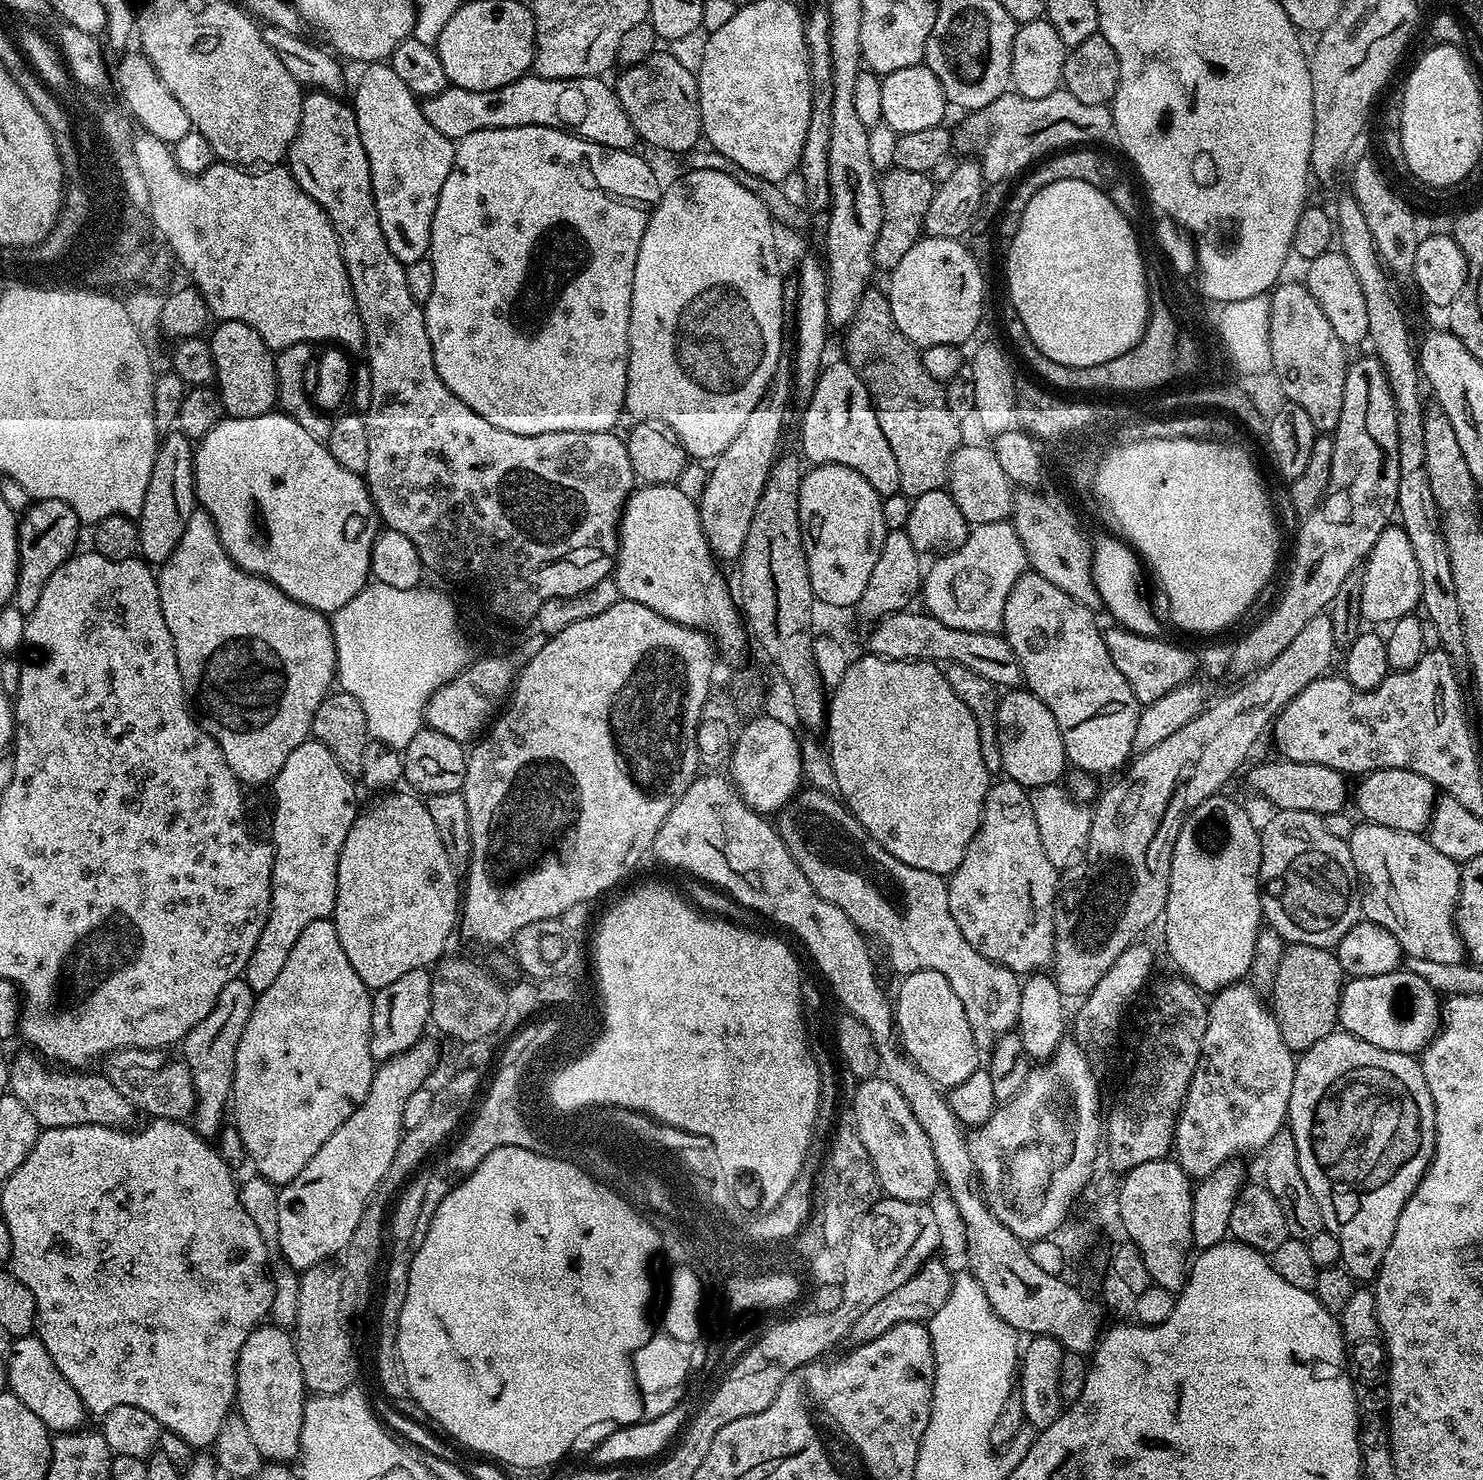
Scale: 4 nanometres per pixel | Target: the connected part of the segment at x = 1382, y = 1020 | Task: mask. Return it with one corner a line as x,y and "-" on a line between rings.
1407,970
1357,976
1345,983
1340,995
1339,1027
1382,1050
1423,1053
1436,1035
1441,1019
1442,1000
1436,989

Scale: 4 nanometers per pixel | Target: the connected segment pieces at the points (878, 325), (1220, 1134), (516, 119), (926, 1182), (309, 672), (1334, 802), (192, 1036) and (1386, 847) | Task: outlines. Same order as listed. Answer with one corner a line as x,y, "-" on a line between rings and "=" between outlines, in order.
883,291
865,292
843,336
843,359
860,375
868,388
872,406
880,417
880,424
886,434
886,442
890,442
890,450
894,450
894,462
898,462
900,492
909,498
915,498
943,489
948,482
950,458
962,443
960,420
956,417
959,415
948,405
945,385
930,378
929,371
922,364
921,349
911,344
902,330
898,330
898,322
894,322
894,314
890,314
890,302
=
1241,982
1215,993
1208,1004
1206,1034
1202,1038
1198,1066
1190,1078
1190,1090
1186,1090
1180,1117
1176,1119
1174,1159
1189,1178
1209,1176
1223,1164
1251,1152
1263,1153
1270,1138
1285,1127
1297,1057
1286,1046
1271,1007
1265,1001
1263,1004
1259,995
1251,983
=
525,74
506,86
498,86
498,90
462,90
449,86
438,94
427,97
422,107
426,114
426,122
438,130
447,140
459,142
466,134
474,134
474,130
487,128
521,128
522,126
546,126
562,128
590,142
598,142
607,148
632,150
638,144
638,137
626,110
622,110
622,102
618,102
618,94
607,79
599,76
586,78
542,78
535,74
=
880,1074
873,1076
870,1080
861,1080
857,1086
857,1092
850,1097
850,1107
856,1119
858,1137
862,1140
862,1145
866,1146
874,1170
877,1171
881,1193
885,1197
904,1199
906,1202
931,1201
936,1187
939,1189
942,1184
940,1167
938,1162
934,1162
934,1150
930,1150
930,1138
926,1138
926,1130
922,1130
918,1118
914,1118
914,1110
910,1110
898,1086
894,1086
=
197,510
186,522
186,530
170,558
159,565
156,577
158,586
158,598
162,606
162,618
166,618
166,630
174,638
174,650
178,658
178,670
182,674
184,694
190,701
190,707
201,726
218,742
230,770
236,775
241,785
264,784
276,779
278,770
282,770
282,762
290,758
290,750
294,750
303,740
309,739
312,730
314,710
324,701
336,680
336,647
334,646
334,634
332,633
331,619
325,613
314,610
305,604
299,604
294,598
290,598
278,586
262,576
255,576
252,572
244,572
226,554
222,542
218,538
218,530
214,526
209,512
=
1275,758
1276,760
1268,760
1265,764
1256,764
1252,769
1249,767
1248,784
1261,796
1264,800
1269,800
1273,805
1273,809
1285,812
1286,810
1306,810
1310,814
1318,814
1325,816
1326,814
1334,814
1335,812
1345,811
1346,805
1350,800
1350,784
1348,788
1349,777
1343,772
1334,770
1330,766
1318,766
1314,762
1298,762
1297,760
1286,760
1283,758
=
242,978
226,982
222,994
218,994
214,1010
210,1010
210,1014
206,1014
206,1018
202,1018
202,1022
198,1022
198,1026
184,1036
182,1059
188,1064
196,1091
196,1108
192,1111
190,1124
199,1136
219,1137
221,1128
225,1127
226,1109
232,1099
238,1042
242,1038
242,1030
246,1030
246,1022
250,1022
256,997
257,993
=
1357,823
1347,842
1362,885
1363,919
1386,926
1398,938
1405,957
1443,964
1461,963
1466,956
1456,929
1461,865
1446,858
1442,850
1434,850
1427,835
1390,830
1390,826

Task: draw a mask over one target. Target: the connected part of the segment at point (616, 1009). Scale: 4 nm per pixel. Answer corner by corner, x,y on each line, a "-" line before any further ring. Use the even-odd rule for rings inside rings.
648,884
630,893
625,900
618,901
601,918
596,928
596,980
600,983
600,996
604,999
600,1044
585,1060
577,1062
576,1068
569,1069
561,1077
553,1087
553,1095
564,1106
573,1108
592,1104
592,1101
615,1101
618,1106
648,1108
648,1113
664,1117
665,1122
684,1124
684,1128
689,1130
705,1132
706,1138
712,1139
714,1146
720,1148
721,1162
728,1164
728,1168
748,1168
748,1172
756,1172
756,1176
760,1176
760,1184
764,1184
764,1201
776,1204
776,1200
784,1196
784,1188
795,1182
803,1169
814,1139
821,1093
816,1053
813,1046
808,1045
808,1028
804,1025
806,1011
801,996
802,977
795,954
776,936
763,936
740,924
703,916
678,893
660,884
-
647,980
664,980
664,984
644,984

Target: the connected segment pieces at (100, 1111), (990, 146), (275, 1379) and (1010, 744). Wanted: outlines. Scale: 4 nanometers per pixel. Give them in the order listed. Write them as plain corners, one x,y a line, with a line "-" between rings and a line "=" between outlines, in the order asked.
24,1050
17,1060
11,1061
8,1086
11,1095
16,1096
18,1102
30,1110
30,1114
34,1114
41,1129
87,1124
127,1125
127,1120
134,1115
132,1104
125,1096
118,1094
118,1090
114,1090
102,1074
91,1076
90,1073
88,1070
57,1070
39,1055
=
1009,90
994,98
990,106
969,111
965,116
968,117
960,132
970,147
980,151
978,161
988,184
1011,181
1033,162
1057,150
1088,146
1092,144
1091,140
1104,140
1114,132
1109,105
1090,106
1086,102
1078,102
1074,94
1063,90
1046,94
1046,98
1026,98
=
272,1322
257,1326
250,1334
250,1338
246,1338
246,1346
242,1346
242,1354
238,1354
236,1367
235,1411
242,1418
242,1422
246,1422
246,1430
250,1430
254,1446
258,1446
261,1457
268,1462
292,1462
299,1457
306,1399
304,1375
302,1365
298,1362
296,1341
291,1331
283,1332
280,1328
283,1327
=
1008,690
1001,695
996,719
998,746
1002,750
1003,775
1029,790
1060,784
1064,779
1064,768
1069,767
1068,755
1062,746
1062,734
1054,714
1036,695
1027,690

